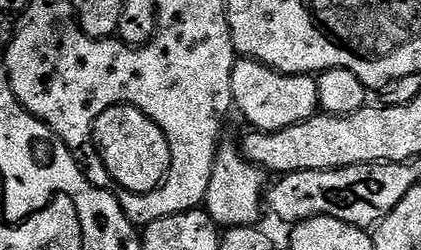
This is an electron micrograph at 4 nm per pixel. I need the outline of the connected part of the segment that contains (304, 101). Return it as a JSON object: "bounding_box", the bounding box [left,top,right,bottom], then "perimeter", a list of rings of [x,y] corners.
{"bounding_box":[232,57,319,133],"perimeter":[[[242,57],[235,60],[232,67],[232,99],[233,108],[242,112],[244,120],[250,124],[251,130],[260,133],[275,133],[284,131],[296,123],[304,123],[319,112],[318,108],[318,78],[309,73],[281,73],[264,63],[255,61],[252,57]]]}

